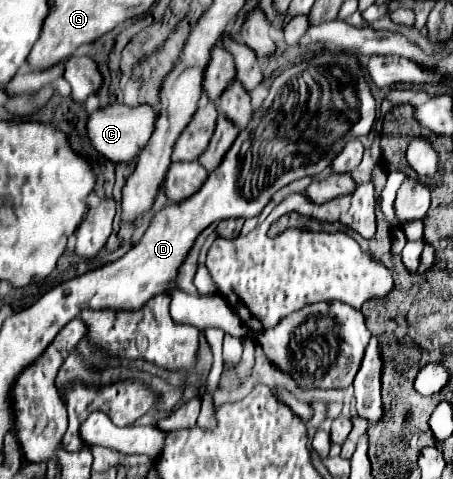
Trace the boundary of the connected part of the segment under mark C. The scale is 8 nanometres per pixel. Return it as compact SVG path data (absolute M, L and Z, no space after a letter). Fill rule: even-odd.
M115 104L115 106L107 106L101 108L93 114L89 114L87 118L87 138L91 142L91 146L109 162L129 162L133 158L137 158L137 154L141 152L141 148L147 144L147 140L151 138L153 126L155 126L155 110L147 104L143 106L135 106L135 108L127 108L123 104Z

